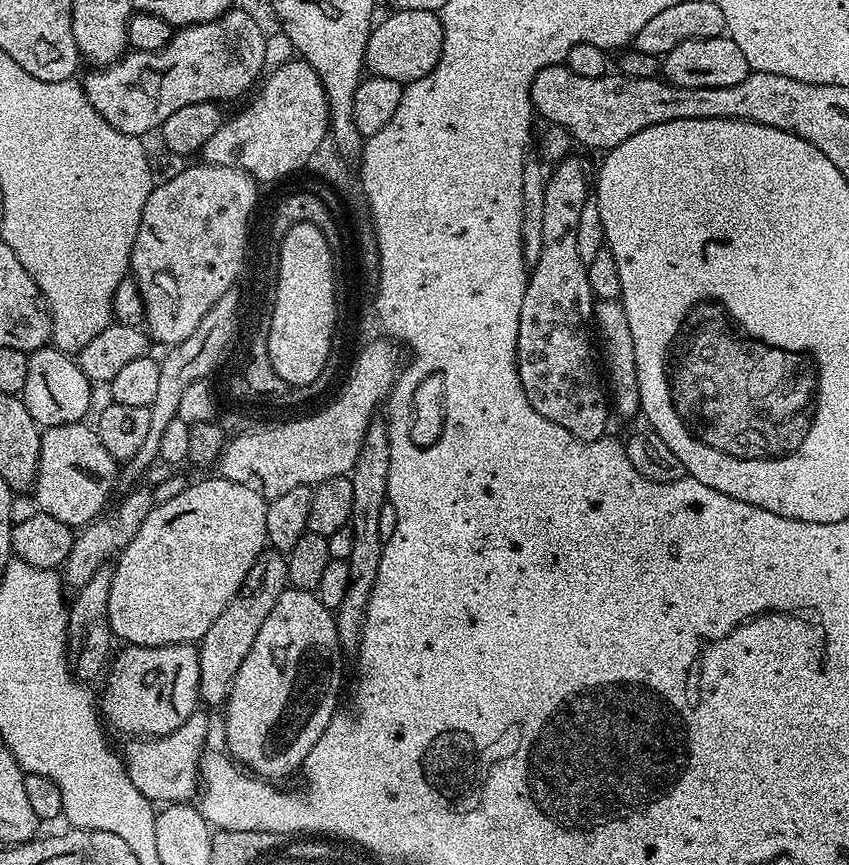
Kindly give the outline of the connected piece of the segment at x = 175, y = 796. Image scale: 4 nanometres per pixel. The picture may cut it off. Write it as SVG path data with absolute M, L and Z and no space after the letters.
M197 710L191 718L182 722L182 726L178 726L178 730L165 736L132 738L127 743L124 752L122 748L122 759L130 774L130 782L134 782L134 786L138 786L138 790L145 798L165 805L188 802L197 795L200 786L200 762L204 759L205 751L209 747L208 720L203 716L203 711Z

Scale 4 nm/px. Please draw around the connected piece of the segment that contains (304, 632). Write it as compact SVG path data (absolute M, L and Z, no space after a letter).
M291 586L285 588L278 602L274 602L274 610L266 614L266 622L262 622L262 630L258 630L250 654L242 658L242 666L238 666L238 674L234 674L228 702L223 705L227 755L260 778L288 776L295 768L297 771L306 754L310 754L310 746L322 738L322 730L326 730L330 718L338 711L336 703L344 684L344 659L346 653L340 646L333 609L325 606L315 592Z

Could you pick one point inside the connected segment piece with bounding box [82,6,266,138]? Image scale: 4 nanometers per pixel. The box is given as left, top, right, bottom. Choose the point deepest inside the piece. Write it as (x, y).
(216, 61)

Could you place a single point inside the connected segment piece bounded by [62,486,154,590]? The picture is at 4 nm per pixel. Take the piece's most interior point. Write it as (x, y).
(95, 543)

